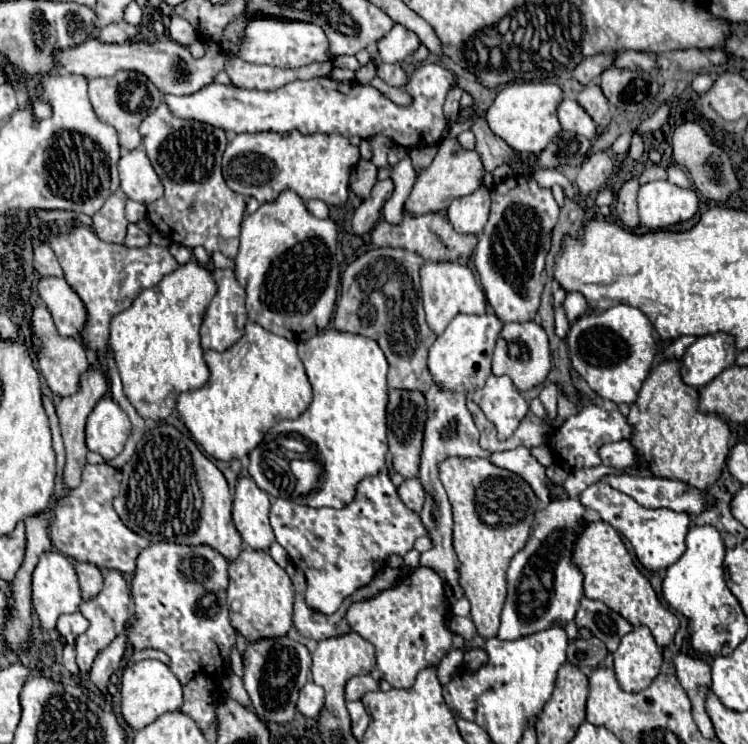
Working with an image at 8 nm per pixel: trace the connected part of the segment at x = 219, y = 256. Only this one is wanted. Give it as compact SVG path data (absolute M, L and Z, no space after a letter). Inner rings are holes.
M212 252L212 266L214 268L230 268L230 270L236 270L234 268L234 260L232 258L228 258L228 256L224 256L222 252Z

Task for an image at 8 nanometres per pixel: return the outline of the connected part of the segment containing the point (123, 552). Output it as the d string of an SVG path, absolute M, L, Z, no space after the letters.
M44 396L44 408L50 418L50 428L52 428L52 438L54 438L54 450L58 456L58 480L56 480L56 492L54 498L58 500L54 504L54 522L52 522L52 544L58 552L74 558L76 562L90 562L98 568L112 568L118 572L134 572L136 568L136 558L138 554L150 546L146 538L140 538L132 530L128 530L118 514L112 508L112 500L118 496L120 480L122 480L122 470L102 462L102 464L86 464L82 472L82 482L76 490L64 490L62 488L62 464L64 464L64 446L60 438L60 428L58 428L58 418L54 412L54 402Z

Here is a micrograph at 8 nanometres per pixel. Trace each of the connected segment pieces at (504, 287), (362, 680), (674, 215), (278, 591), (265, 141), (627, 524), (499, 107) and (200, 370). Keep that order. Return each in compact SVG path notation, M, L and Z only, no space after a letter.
M512 174L492 188L492 210L474 252L478 276L488 304L506 322L530 322L540 306L544 260L550 232L558 220L558 204L550 188L542 188L532 174Z
M352 676L346 684L346 700L360 700L370 690L378 690L378 682L372 676Z
M654 180L640 186L638 212L640 222L648 230L668 228L690 220L698 212L698 196L692 188L680 188L668 180Z
M244 548L238 560L230 562L228 608L232 626L248 640L258 642L264 638L282 638L292 628L292 602L294 588L288 574L272 560L270 554Z
M298 130L288 136L276 132L238 134L222 158L224 180L228 188L242 196L252 196L260 204L276 200L282 190L294 190L304 200L324 200L332 206L342 206L348 198L348 178L358 164L360 152L340 134L300 134Z
M602 482L588 486L580 494L580 502L586 508L594 508L604 522L614 526L618 532L622 532L632 542L638 562L648 572L660 572L660 570L672 566L686 550L684 538L686 538L688 524L690 524L688 514L678 514L674 510L646 510L630 496L626 496Z
M510 82L504 86L486 112L490 130L506 140L520 154L538 154L560 132L556 106L562 100L562 90L548 82Z
M190 260L166 274L154 288L142 290L128 310L112 318L108 346L114 352L124 394L142 418L164 420L172 414L178 394L202 388L208 382L198 330L216 292L212 270Z

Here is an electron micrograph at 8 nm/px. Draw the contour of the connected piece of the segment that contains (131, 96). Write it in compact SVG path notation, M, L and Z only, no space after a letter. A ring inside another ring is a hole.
M118 72L110 78L92 78L88 82L88 96L94 106L96 116L102 122L108 122L110 126L116 128L118 138L120 138L120 146L124 150L134 150L140 146L142 136L138 132L138 126L162 102L162 94L158 92L158 88L144 74L138 74L138 72ZM126 84L134 86L132 92L124 92Z

